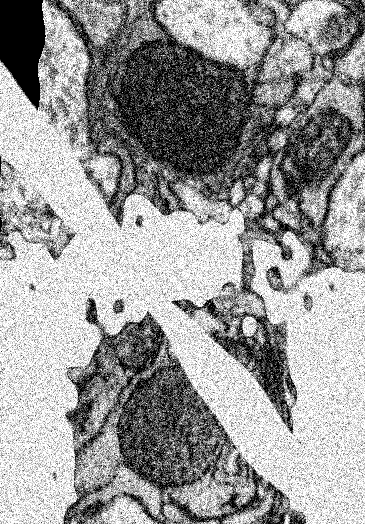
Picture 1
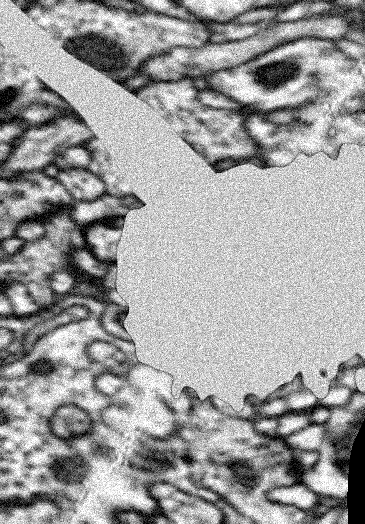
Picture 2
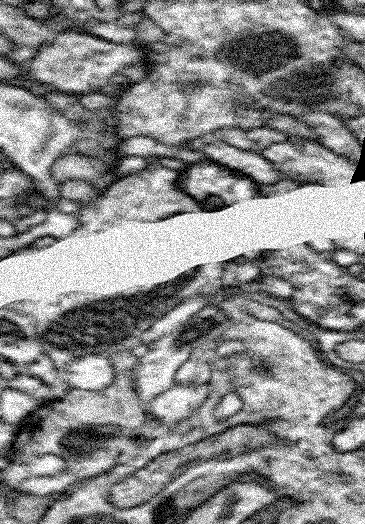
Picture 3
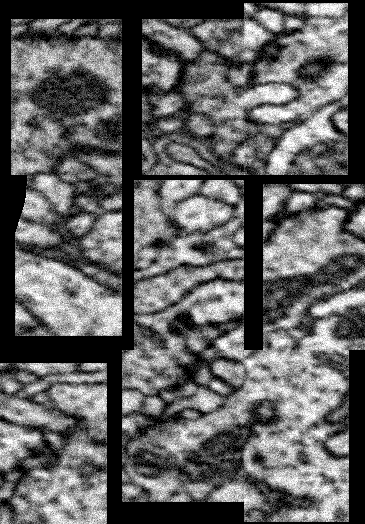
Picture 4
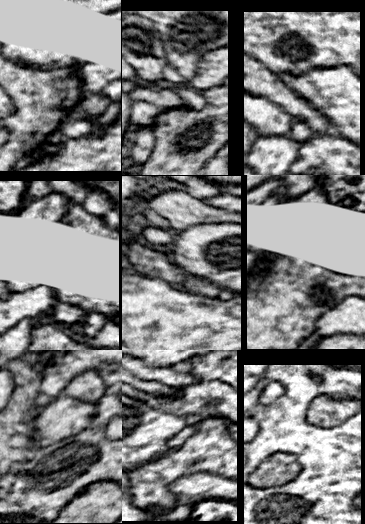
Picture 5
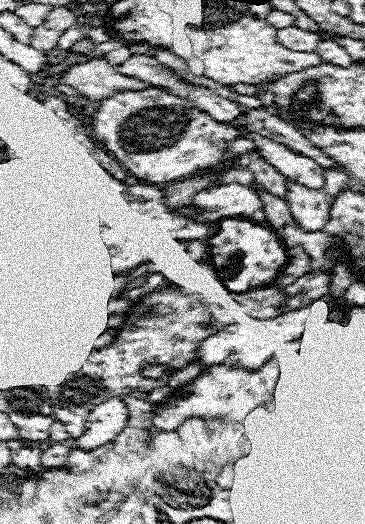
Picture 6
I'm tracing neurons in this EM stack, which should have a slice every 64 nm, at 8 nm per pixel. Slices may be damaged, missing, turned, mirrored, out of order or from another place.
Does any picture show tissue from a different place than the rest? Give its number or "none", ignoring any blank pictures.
1

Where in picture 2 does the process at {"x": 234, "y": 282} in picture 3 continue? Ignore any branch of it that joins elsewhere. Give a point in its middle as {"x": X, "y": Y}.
{"x": 84, "y": 260}

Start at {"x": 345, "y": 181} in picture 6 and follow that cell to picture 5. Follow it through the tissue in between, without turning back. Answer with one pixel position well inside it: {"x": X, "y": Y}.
{"x": 301, "y": 131}

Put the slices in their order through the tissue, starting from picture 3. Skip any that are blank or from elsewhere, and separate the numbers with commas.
3, 4, 2, 5, 6

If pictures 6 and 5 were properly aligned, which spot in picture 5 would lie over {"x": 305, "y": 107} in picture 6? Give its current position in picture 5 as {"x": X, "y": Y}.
{"x": 263, "y": 36}

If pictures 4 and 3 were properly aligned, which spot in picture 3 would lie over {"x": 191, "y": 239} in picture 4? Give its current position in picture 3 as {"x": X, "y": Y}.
{"x": 169, "y": 426}

